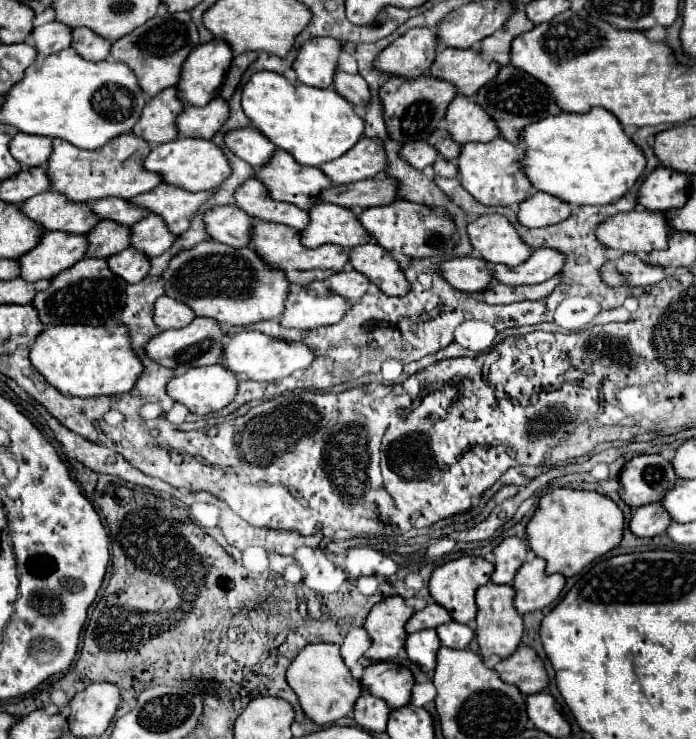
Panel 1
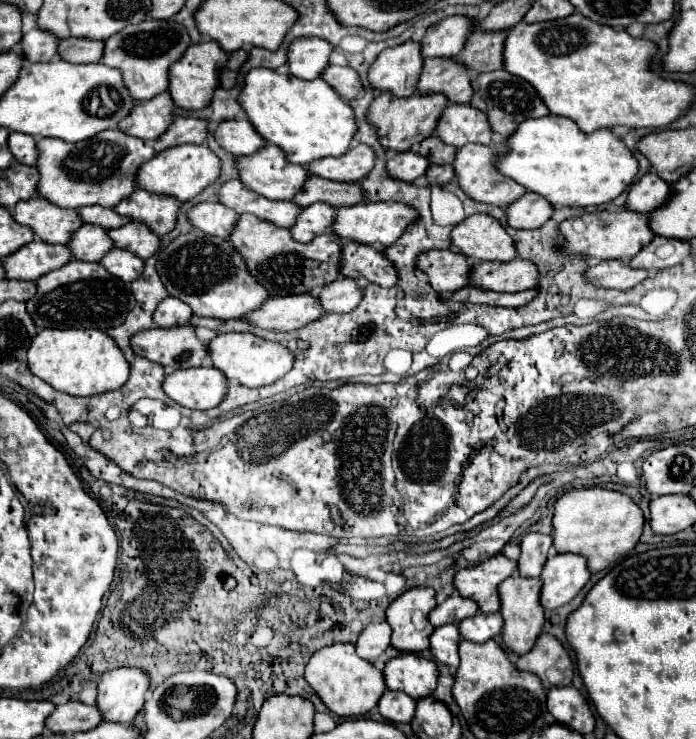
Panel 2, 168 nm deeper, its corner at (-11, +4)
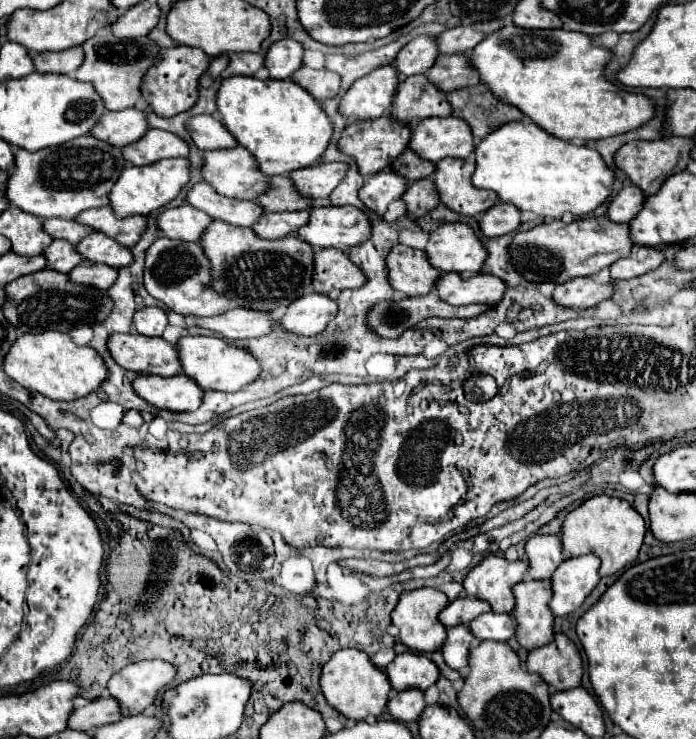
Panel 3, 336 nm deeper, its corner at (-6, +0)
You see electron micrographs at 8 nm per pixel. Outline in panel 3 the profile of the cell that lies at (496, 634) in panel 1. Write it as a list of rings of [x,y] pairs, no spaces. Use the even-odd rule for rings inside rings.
[[[529,580],[513,586],[515,594],[515,618],[517,618],[517,640],[523,648],[533,650],[553,642],[553,612],[549,600],[553,596],[551,580]]]

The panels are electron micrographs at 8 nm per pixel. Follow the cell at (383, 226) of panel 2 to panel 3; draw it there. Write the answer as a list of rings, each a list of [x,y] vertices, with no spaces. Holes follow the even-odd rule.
[[[311,206],[309,220],[297,236],[313,248],[347,250],[371,236],[367,216],[353,206]]]

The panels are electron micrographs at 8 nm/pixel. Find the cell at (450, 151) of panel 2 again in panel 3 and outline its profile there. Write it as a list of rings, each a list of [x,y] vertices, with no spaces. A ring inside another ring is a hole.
[[[403,150],[391,162],[391,170],[395,170],[397,174],[401,174],[407,182],[415,182],[415,180],[421,180],[421,178],[431,176],[435,172],[435,164],[431,164],[427,160],[421,160],[411,150]]]

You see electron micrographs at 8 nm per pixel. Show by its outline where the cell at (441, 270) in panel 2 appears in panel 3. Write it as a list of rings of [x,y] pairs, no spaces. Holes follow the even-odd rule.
[[[397,244],[387,256],[387,280],[391,288],[405,296],[421,296],[435,288],[439,272],[427,262],[423,250]]]

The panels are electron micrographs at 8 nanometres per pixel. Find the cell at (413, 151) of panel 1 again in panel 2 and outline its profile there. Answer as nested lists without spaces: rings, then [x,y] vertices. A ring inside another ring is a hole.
[[[406,150],[396,154],[392,160],[388,160],[388,174],[392,178],[404,180],[404,182],[414,182],[418,176],[426,174],[428,170],[428,158],[420,158],[414,150]]]

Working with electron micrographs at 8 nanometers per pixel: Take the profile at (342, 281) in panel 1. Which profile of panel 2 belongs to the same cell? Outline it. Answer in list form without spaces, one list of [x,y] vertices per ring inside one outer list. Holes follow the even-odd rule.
[[[338,278],[332,284],[328,284],[322,294],[320,294],[320,302],[324,306],[326,312],[350,312],[360,304],[360,298],[364,290],[356,284],[354,278]]]

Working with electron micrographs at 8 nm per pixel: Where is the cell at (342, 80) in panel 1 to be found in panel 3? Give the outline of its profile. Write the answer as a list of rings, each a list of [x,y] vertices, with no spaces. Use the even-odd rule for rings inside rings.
[[[299,68],[297,74],[291,76],[293,82],[297,82],[301,88],[305,88],[317,102],[333,98],[339,94],[339,74],[329,70],[311,70],[311,68]]]

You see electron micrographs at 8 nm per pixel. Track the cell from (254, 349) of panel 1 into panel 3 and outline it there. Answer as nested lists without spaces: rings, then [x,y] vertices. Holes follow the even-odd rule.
[[[185,336],[175,344],[177,358],[181,364],[181,374],[195,380],[203,390],[221,390],[221,392],[237,392],[243,386],[251,384],[259,374],[259,362],[247,350],[239,350],[229,346],[221,338],[213,336]]]

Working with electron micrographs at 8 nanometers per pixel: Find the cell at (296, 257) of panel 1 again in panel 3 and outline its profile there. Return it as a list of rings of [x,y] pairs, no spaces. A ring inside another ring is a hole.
[[[213,220],[201,236],[201,246],[211,262],[211,286],[215,286],[219,294],[227,294],[237,306],[275,312],[303,296],[305,288],[311,286],[313,250],[297,236],[263,240],[251,228]]]

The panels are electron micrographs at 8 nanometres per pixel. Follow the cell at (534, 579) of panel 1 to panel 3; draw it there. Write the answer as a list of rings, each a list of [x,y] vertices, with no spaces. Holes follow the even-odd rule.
[[[595,554],[565,560],[553,574],[553,614],[565,616],[575,612],[599,584],[599,558]]]

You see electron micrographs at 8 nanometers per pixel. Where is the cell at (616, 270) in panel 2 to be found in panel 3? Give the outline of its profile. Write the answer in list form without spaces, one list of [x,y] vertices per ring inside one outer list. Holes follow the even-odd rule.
[[[573,278],[571,282],[559,284],[553,290],[553,302],[563,308],[579,308],[587,310],[597,306],[599,302],[611,298],[613,286],[607,284],[597,284],[593,278]]]

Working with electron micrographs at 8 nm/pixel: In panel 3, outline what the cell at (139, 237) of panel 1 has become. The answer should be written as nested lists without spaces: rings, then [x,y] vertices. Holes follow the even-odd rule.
[[[91,232],[87,238],[83,238],[75,250],[91,262],[107,264],[111,268],[123,268],[131,264],[131,252],[125,246],[119,246],[113,238],[107,238],[105,234]]]

